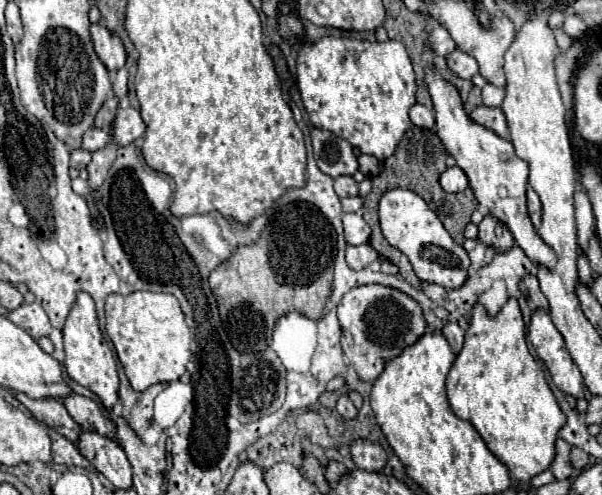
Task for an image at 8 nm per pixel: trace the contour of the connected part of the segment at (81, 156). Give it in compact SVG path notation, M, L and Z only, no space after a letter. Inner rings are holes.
M81 148L75 150L75 152L71 152L71 168L81 170L81 168L85 168L89 162L91 162L91 152L81 150Z

